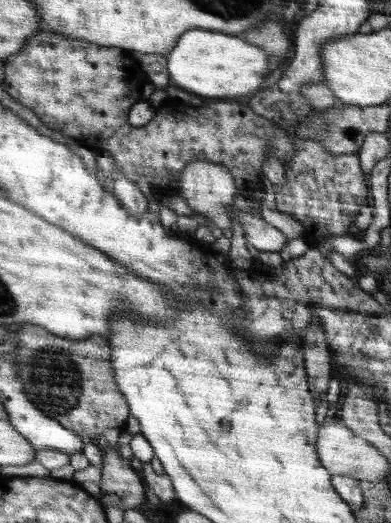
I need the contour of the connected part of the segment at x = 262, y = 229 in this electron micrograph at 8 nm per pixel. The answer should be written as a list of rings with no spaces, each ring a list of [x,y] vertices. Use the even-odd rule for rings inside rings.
[[[232,205],[229,207],[229,216],[242,225],[247,241],[259,251],[279,252],[289,242],[284,233],[266,223],[261,216],[256,216],[255,213],[240,212]]]

